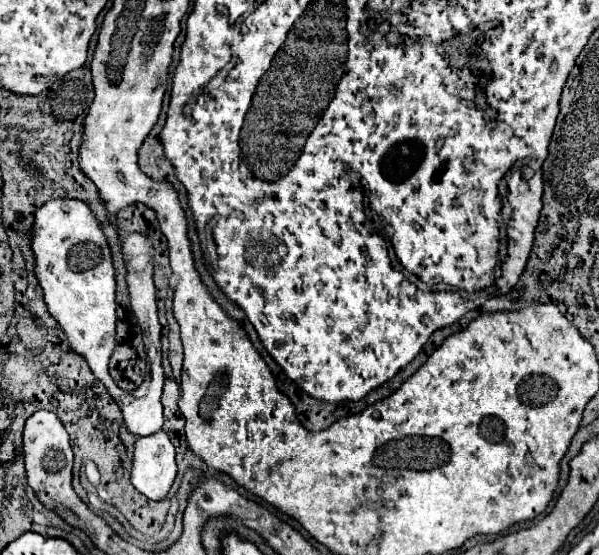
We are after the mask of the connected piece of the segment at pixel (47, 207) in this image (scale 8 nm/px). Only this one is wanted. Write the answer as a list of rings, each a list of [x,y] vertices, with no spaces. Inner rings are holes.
[[[69,198],[45,202],[33,212],[31,236],[31,250],[35,256],[35,278],[43,292],[43,302],[49,314],[59,322],[61,330],[65,332],[69,348],[85,360],[109,360],[115,350],[115,344],[109,344],[109,340],[115,338],[115,276],[111,264],[111,250],[89,206],[81,200]],[[89,348],[101,348],[101,352],[109,352],[109,356],[93,356]]]

